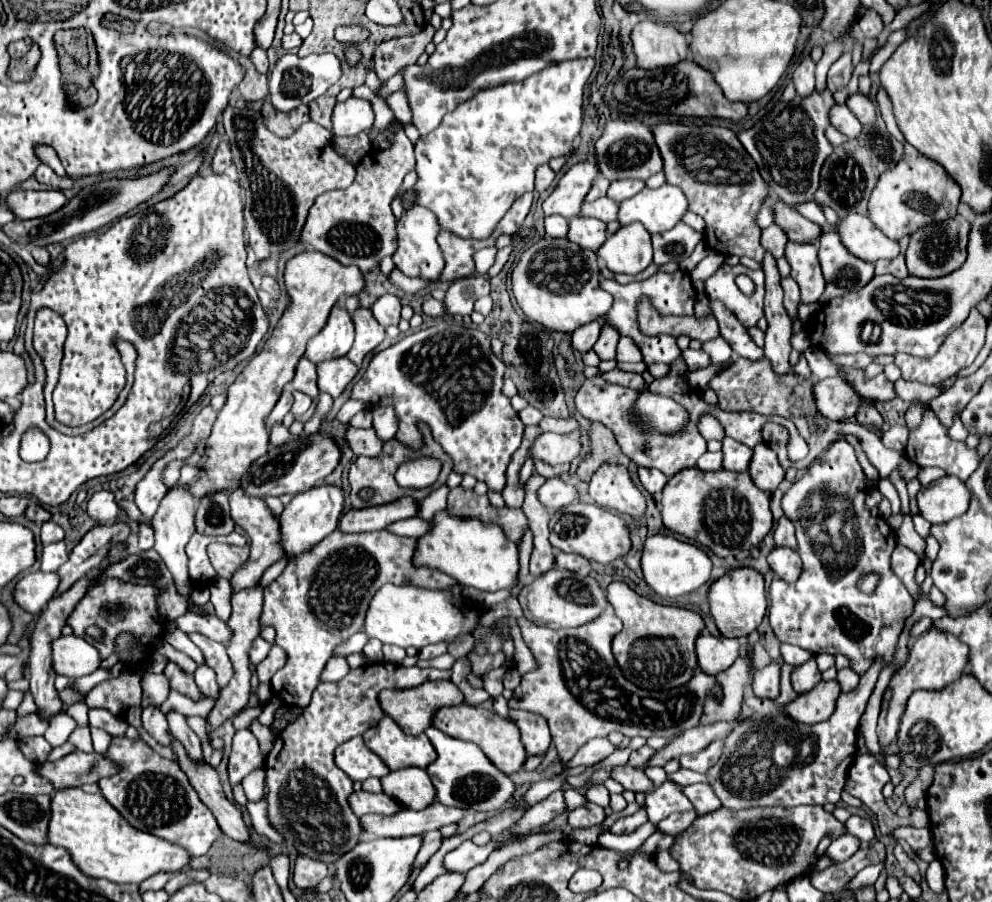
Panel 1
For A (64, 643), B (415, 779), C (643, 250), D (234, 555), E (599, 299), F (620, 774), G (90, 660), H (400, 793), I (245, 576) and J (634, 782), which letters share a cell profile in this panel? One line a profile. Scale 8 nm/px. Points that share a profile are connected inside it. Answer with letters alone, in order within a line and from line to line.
A G
B H
C
D
E
F J
I

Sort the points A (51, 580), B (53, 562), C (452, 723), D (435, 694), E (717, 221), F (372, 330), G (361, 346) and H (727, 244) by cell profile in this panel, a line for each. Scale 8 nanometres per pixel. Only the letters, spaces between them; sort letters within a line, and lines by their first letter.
A
B
C
D
E H
F G

